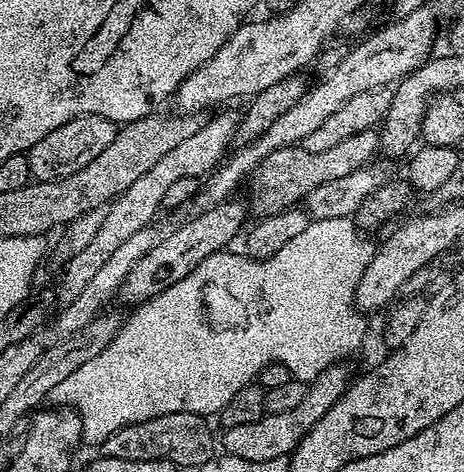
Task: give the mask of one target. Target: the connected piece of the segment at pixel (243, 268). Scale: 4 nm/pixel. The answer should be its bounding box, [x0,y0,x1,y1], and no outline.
[49,217,376,444]

